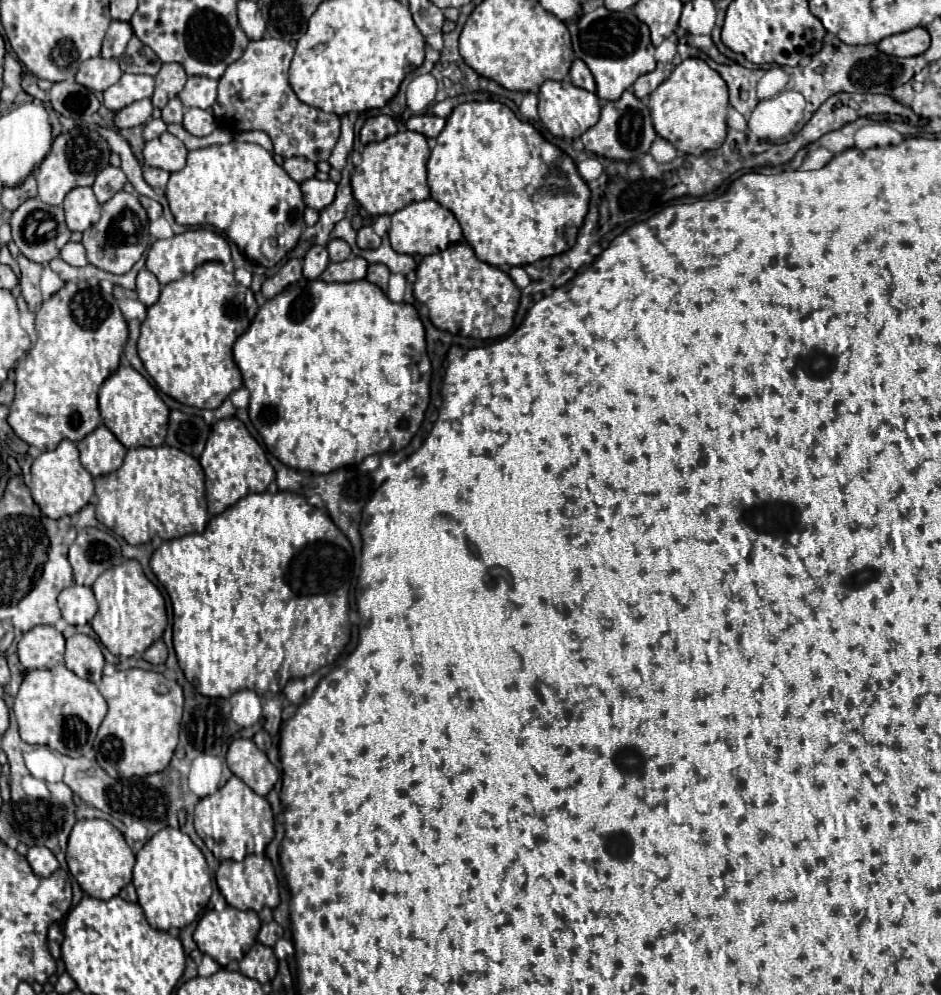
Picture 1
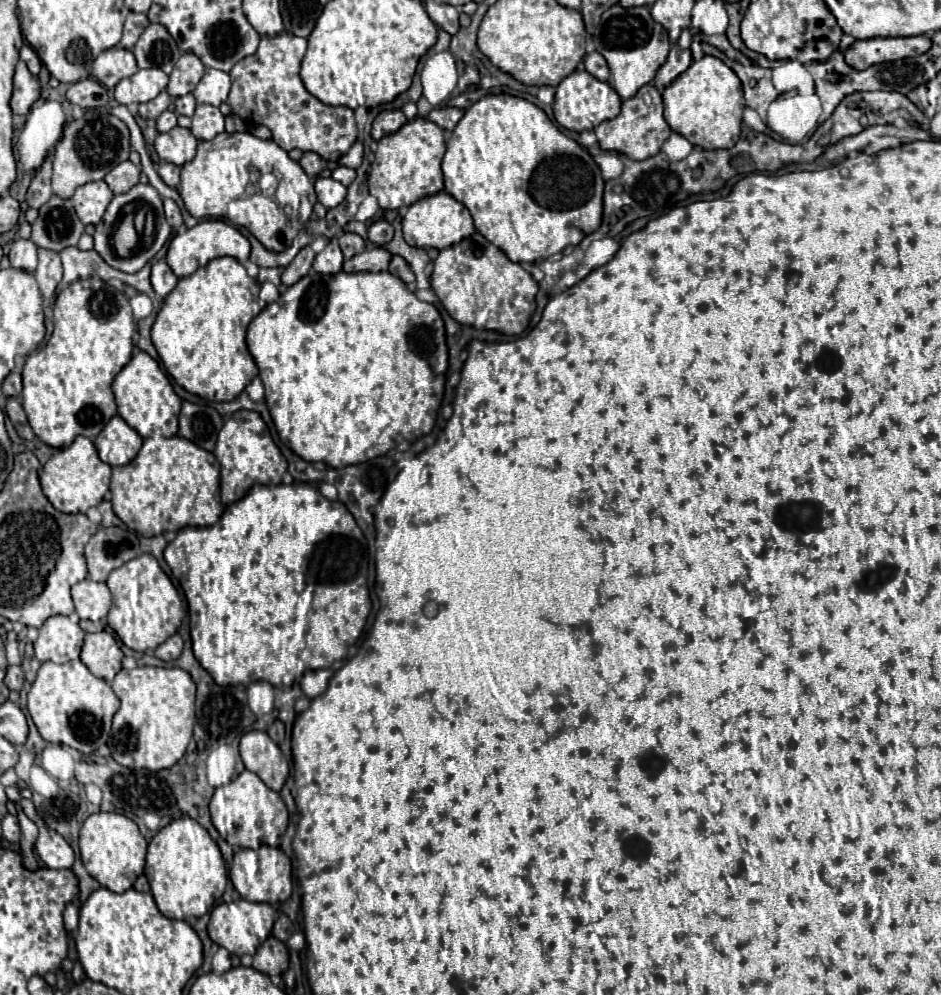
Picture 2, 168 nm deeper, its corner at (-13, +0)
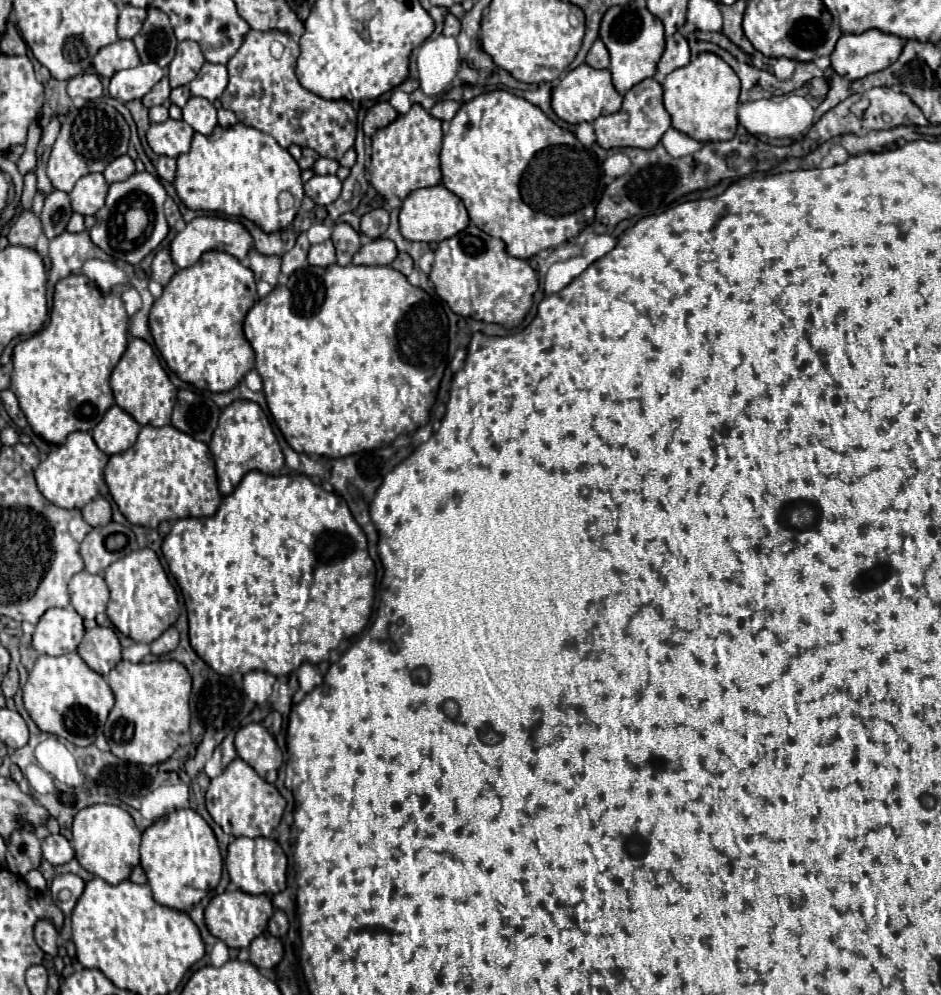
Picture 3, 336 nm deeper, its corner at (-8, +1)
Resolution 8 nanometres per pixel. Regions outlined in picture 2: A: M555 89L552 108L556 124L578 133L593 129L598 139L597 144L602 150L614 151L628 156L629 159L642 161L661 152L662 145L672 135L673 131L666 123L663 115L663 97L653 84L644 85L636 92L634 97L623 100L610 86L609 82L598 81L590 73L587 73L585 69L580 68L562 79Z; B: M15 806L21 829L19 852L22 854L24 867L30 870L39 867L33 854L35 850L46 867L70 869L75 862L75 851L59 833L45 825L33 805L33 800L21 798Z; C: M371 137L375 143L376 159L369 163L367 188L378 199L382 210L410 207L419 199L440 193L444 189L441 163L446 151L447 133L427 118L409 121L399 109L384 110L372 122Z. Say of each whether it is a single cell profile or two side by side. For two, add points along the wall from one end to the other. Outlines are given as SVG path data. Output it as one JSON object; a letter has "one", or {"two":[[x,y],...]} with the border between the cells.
{"A":{"two":[[622,99],[619,112],[612,118],[600,122],[593,129]]},"B":{"two":[[19,801],[21,809],[38,830],[37,837],[32,846],[33,849]]},"C":{"two":[[408,120],[394,132],[384,134],[376,143]]}}

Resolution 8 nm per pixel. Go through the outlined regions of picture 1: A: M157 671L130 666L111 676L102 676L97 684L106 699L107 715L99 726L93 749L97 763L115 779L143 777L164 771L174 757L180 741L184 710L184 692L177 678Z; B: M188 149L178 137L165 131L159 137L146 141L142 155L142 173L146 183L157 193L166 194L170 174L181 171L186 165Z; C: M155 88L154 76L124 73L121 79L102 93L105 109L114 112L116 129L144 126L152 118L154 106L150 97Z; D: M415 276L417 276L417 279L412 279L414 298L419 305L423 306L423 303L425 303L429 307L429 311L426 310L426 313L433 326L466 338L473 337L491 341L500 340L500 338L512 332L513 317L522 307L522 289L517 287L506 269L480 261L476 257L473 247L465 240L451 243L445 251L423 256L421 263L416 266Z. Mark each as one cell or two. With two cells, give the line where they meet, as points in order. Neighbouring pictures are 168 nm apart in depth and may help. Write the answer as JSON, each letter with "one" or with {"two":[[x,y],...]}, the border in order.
{"A":"one","B":{"two":[[145,166],[163,168],[170,173]]},"C":{"two":[[149,98],[145,97],[131,102],[114,113]]},"D":"one"}

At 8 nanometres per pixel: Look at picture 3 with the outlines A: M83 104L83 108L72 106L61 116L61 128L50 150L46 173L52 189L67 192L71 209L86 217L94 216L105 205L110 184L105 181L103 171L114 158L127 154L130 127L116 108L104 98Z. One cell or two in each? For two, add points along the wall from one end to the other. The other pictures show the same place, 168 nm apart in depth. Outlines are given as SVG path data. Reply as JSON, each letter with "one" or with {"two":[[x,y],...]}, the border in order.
{"A":{"two":[[102,173],[85,173],[68,193]]}}

